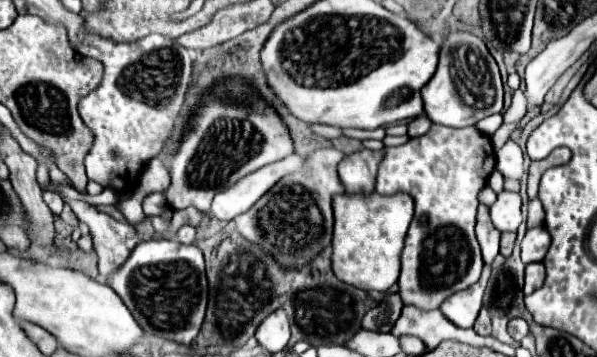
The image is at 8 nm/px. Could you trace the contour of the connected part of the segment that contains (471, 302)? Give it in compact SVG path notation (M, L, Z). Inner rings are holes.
M484 265L484 273L482 273L480 281L464 291L458 291L458 293L452 293L450 297L446 297L440 305L440 311L454 325L472 327L478 317L478 311L482 307L482 295L484 295L488 279L490 279L490 265Z

